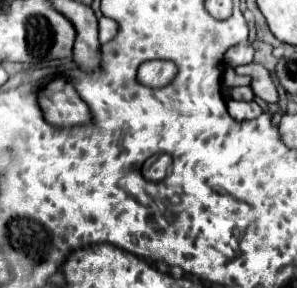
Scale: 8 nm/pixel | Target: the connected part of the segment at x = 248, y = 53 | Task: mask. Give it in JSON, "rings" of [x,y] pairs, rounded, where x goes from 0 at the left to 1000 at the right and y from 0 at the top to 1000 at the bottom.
{"rings":[[[808,149],[808,156],[788,156],[788,163],[761,170],[754,212],[761,212],[761,226],[774,226],[774,233],[828,226],[828,219],[855,212],[855,170],[848,170],[842,149],[828,149],[828,156],[815,156],[815,149]]]}

